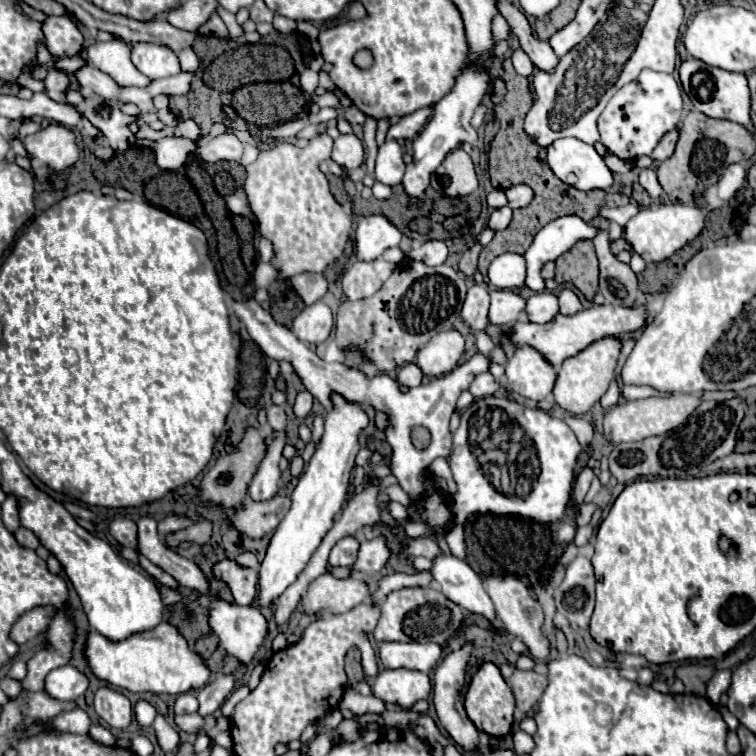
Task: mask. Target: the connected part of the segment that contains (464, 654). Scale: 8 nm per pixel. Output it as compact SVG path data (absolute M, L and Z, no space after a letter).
M464 644L462 648L454 650L450 656L444 658L444 662L436 668L434 672L434 708L438 714L440 724L448 730L448 734L454 738L456 744L460 744L466 752L472 752L478 746L478 730L476 726L470 722L470 718L466 716L464 710L464 702L462 702L462 688L464 688L464 670L468 664L468 656L472 652L470 644Z

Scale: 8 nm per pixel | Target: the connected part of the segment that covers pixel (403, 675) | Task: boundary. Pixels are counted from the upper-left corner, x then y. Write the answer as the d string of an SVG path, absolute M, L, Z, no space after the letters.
M406 668L380 672L372 686L372 692L376 698L404 708L412 706L422 698L428 698L430 690L432 686L430 686L428 674L418 670L406 670Z

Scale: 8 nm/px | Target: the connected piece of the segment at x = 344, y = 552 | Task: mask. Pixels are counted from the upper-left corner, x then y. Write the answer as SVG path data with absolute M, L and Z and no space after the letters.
M346 536L342 540L338 540L330 552L328 558L328 566L336 568L336 566L352 566L356 562L356 554L358 554L358 540L352 536Z

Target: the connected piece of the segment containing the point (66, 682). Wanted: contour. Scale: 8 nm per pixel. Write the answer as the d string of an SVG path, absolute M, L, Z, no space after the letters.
M60 666L44 678L44 692L50 698L62 700L62 702L72 702L78 696L82 696L88 688L88 678L78 672L72 666Z

